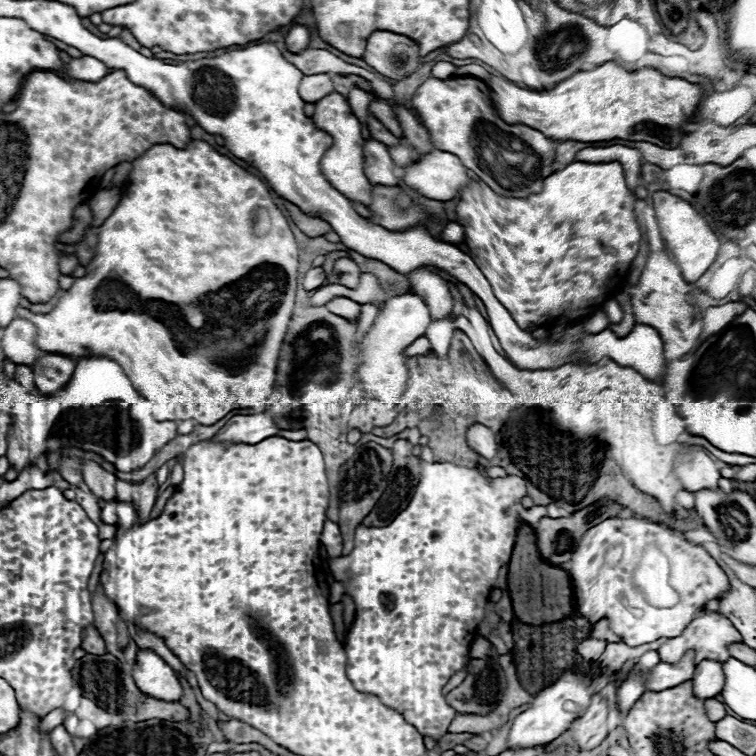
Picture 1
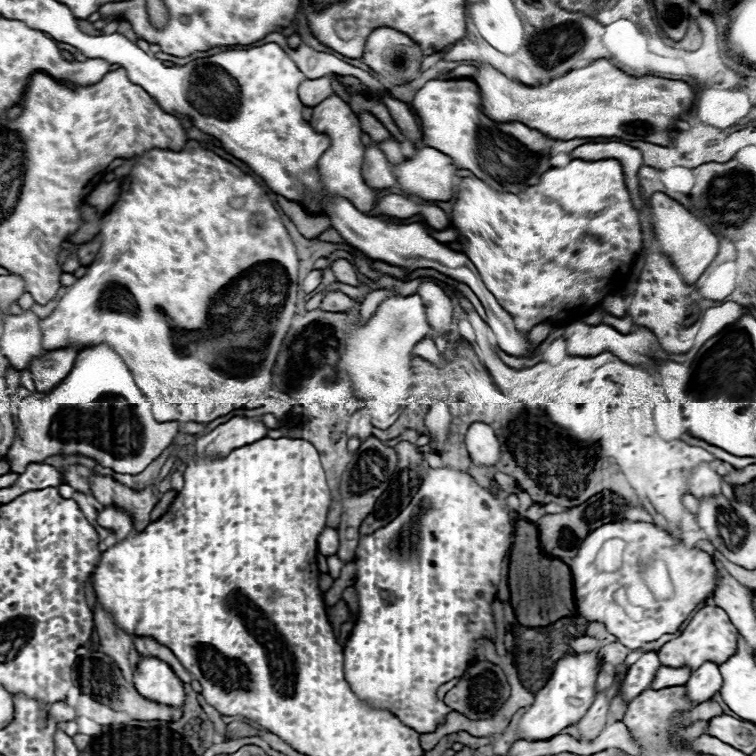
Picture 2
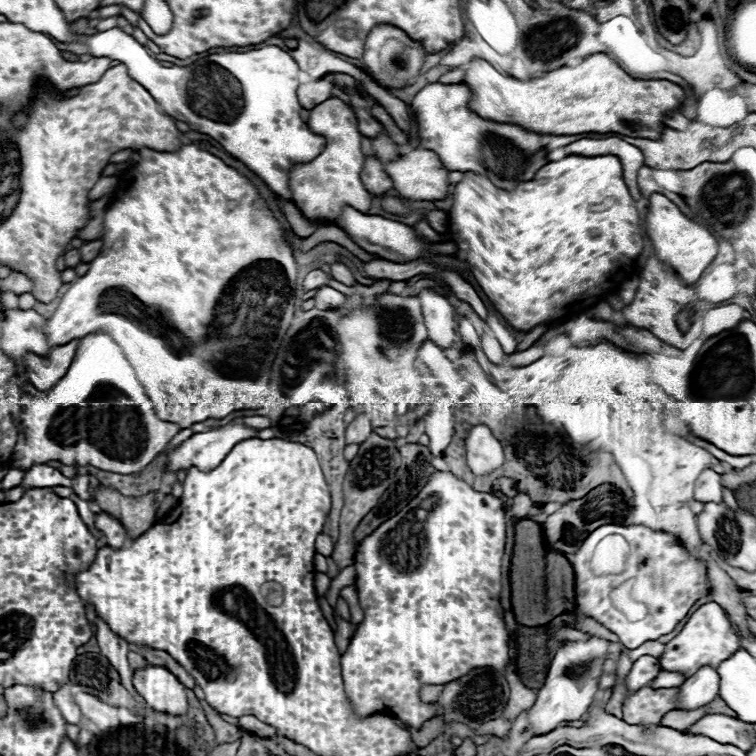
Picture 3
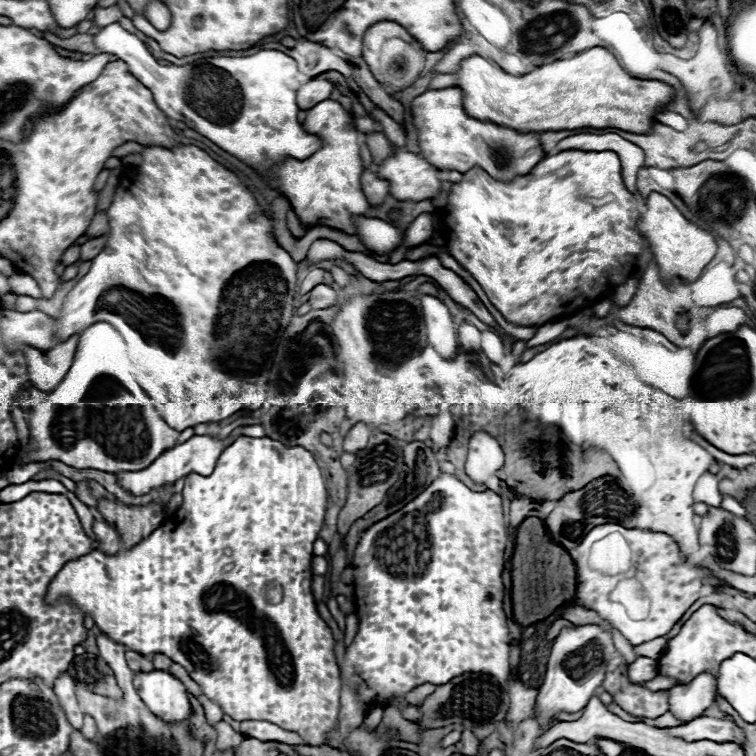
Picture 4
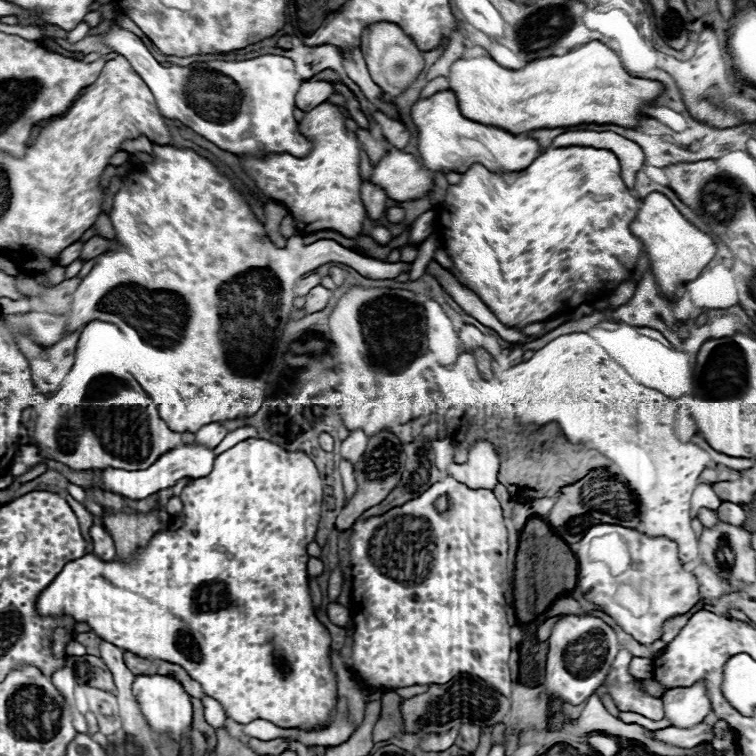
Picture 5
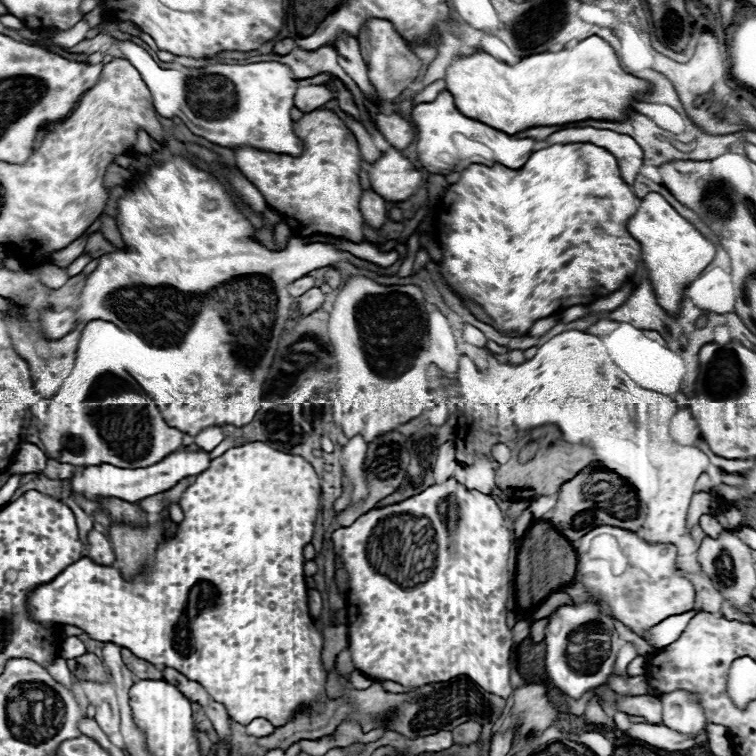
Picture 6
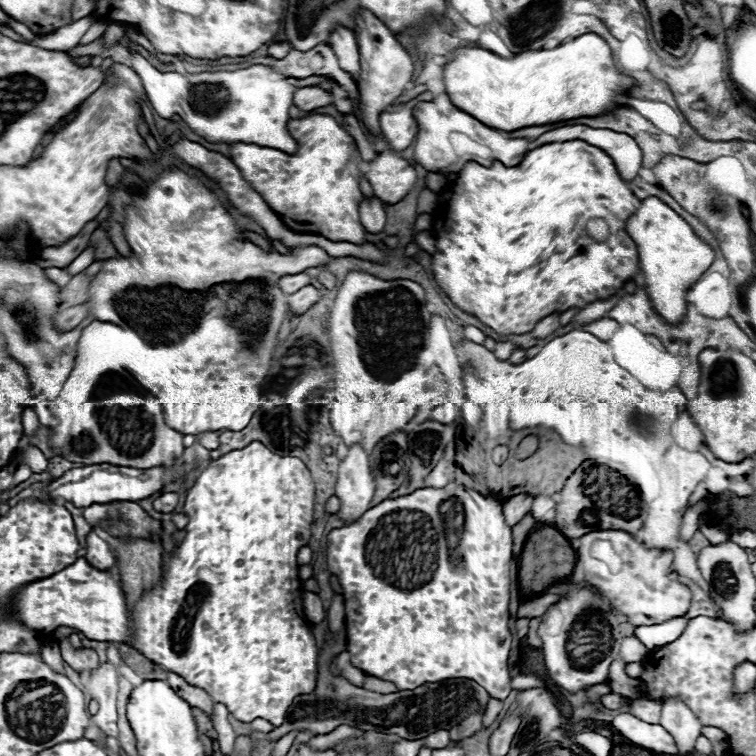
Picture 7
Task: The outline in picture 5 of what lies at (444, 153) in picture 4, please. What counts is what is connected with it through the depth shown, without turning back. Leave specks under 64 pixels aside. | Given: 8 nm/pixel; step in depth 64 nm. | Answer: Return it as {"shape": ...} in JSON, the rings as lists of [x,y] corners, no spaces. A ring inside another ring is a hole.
{"shape":[[[442,90],[430,98],[414,102],[411,117],[418,132],[418,152],[422,156],[422,162],[434,172],[464,174],[472,164],[482,164],[490,172],[516,172],[522,168],[518,164],[530,164],[540,152],[538,142],[530,136],[512,134],[502,128],[464,118],[452,90]]]}

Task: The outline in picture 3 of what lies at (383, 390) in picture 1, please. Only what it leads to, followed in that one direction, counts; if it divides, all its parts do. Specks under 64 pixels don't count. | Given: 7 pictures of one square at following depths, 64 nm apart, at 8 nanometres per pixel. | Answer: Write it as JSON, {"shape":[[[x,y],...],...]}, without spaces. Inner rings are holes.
{"shape":[[[382,294],[372,308],[356,308],[344,316],[338,324],[338,334],[342,340],[346,388],[356,414],[376,406],[402,414],[408,406],[418,404],[414,360],[416,350],[428,340],[418,296]]]}

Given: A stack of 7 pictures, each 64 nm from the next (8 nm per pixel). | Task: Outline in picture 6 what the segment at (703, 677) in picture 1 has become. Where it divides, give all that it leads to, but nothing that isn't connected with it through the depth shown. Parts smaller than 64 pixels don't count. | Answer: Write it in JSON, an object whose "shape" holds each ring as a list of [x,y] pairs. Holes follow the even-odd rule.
{"shape":[[[674,690],[660,696],[664,714],[662,724],[674,728],[682,734],[698,734],[706,728],[704,706],[698,702],[696,694],[686,690]]]}

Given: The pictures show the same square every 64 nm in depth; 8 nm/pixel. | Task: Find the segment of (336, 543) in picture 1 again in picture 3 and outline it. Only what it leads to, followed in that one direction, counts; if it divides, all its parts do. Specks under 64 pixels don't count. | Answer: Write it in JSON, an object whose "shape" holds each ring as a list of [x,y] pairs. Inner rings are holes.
{"shape":[[[320,534],[316,538],[316,552],[322,556],[330,556],[334,550],[334,540],[328,534]]]}

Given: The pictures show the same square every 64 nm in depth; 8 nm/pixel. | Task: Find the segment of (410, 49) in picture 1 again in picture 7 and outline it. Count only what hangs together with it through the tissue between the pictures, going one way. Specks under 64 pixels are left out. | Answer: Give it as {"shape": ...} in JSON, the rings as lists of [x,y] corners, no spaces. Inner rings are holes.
{"shape":[[[362,10],[356,16],[356,40],[358,40],[358,50],[360,50],[360,64],[362,64],[362,80],[358,84],[360,88],[360,110],[362,110],[362,120],[366,128],[372,134],[380,134],[378,126],[378,116],[402,94],[402,90],[408,86],[414,74],[414,60],[410,54],[404,50],[404,46],[396,40],[392,30],[378,20],[374,14]]]}

